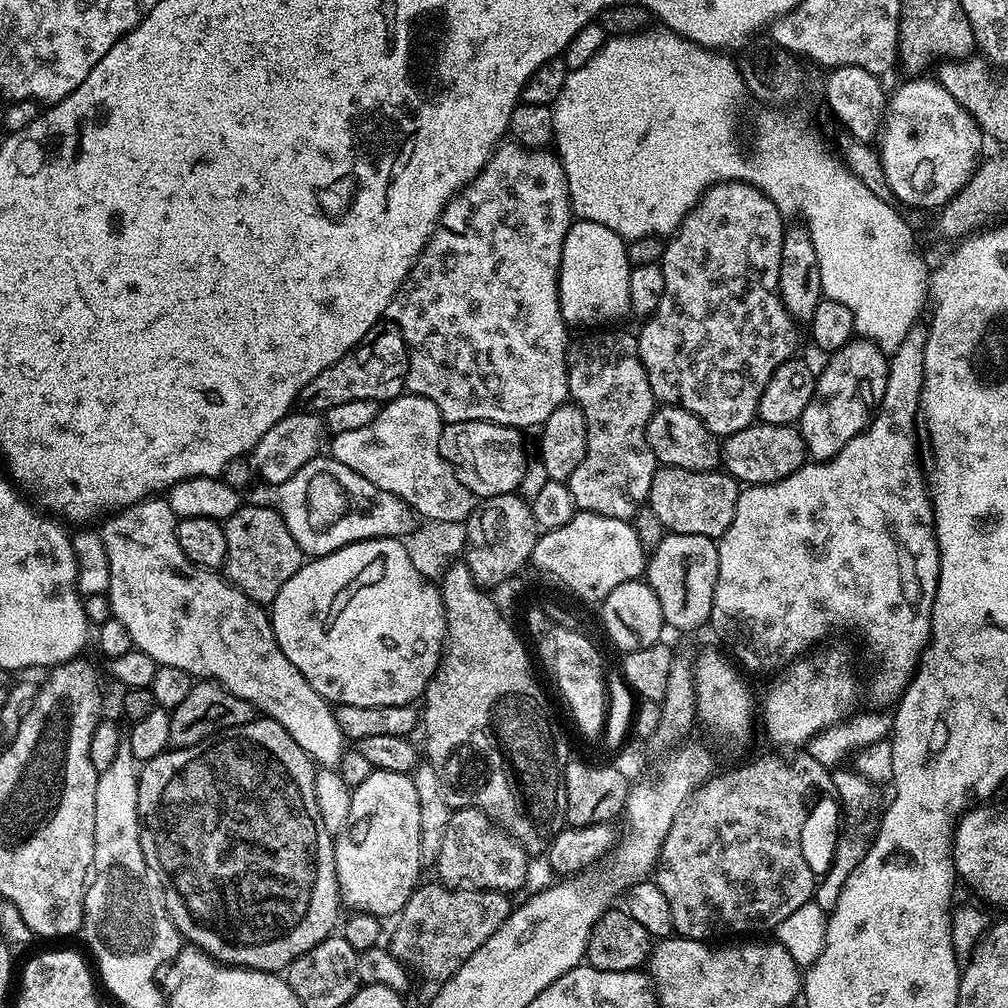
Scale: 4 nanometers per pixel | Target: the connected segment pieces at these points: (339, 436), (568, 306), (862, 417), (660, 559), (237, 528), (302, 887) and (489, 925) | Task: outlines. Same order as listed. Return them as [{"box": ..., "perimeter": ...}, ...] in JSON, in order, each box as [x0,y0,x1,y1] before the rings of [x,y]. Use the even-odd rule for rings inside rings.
[{"box":[330,394,478,522],"perimeter":[[[401,394],[381,407],[370,426],[335,433],[330,440],[330,456],[374,486],[405,500],[415,509],[417,517],[464,522],[478,500],[462,486],[456,471],[440,452],[441,427],[440,411],[434,402],[421,396]]]},{"box":[560,218,632,330],"perimeter":[[[579,218],[573,219],[570,230],[566,234],[566,242],[562,246],[562,262],[560,263],[560,309],[562,310],[562,318],[565,324],[571,326],[576,330],[596,330],[601,326],[612,326],[615,320],[620,320],[625,315],[626,317],[631,313],[630,306],[630,274],[632,268],[628,263],[628,246],[625,240],[619,236],[614,230],[610,230],[606,226],[602,226],[597,220],[582,220]]]},{"box":[798,338,889,462],"perimeter":[[[854,338],[846,346],[827,357],[828,365],[819,369],[816,389],[810,406],[802,410],[798,427],[807,455],[823,462],[836,456],[850,438],[864,431],[872,423],[873,415],[886,394],[889,357],[874,340]]]},{"box":[646,534,718,632],"perimeter":[[[702,534],[665,535],[664,541],[658,545],[646,560],[646,582],[658,594],[658,606],[662,606],[665,625],[669,629],[677,628],[680,632],[688,632],[691,628],[700,628],[709,623],[714,606],[714,590],[718,582],[718,550],[717,541],[711,536]]]},{"box":[223,503,306,605],"perimeter":[[[245,503],[236,509],[227,520],[223,521],[226,534],[226,558],[224,559],[223,575],[229,584],[232,584],[242,594],[246,594],[255,604],[271,605],[274,598],[278,598],[278,590],[294,578],[296,571],[306,562],[302,549],[295,542],[294,537],[287,529],[286,522],[280,517],[275,507],[266,505],[254,506]]]},{"box":[138,718,341,973],"perimeter":[[[257,718],[237,728],[225,728],[223,732],[217,732],[215,736],[209,736],[207,740],[188,748],[172,748],[158,754],[153,760],[143,761],[139,769],[138,818],[142,854],[152,871],[160,873],[168,913],[181,937],[191,947],[199,948],[205,955],[225,966],[252,968],[255,972],[283,973],[289,964],[306,954],[306,950],[314,950],[318,942],[333,935],[335,928],[332,927],[336,919],[337,924],[341,919],[340,887],[336,882],[334,866],[334,836],[326,830],[326,826],[322,826],[320,817],[316,815],[312,798],[312,783],[316,777],[313,768],[312,757],[302,750],[302,746],[298,746],[298,742],[294,742],[294,738],[290,738],[290,734],[286,734],[283,726],[267,718]]]},{"box":[390,882,514,982],"perimeter":[[[439,882],[421,883],[410,894],[406,906],[399,912],[395,921],[396,929],[392,932],[392,944],[390,943],[392,957],[415,975],[417,972],[428,980],[436,980],[435,982],[449,980],[460,969],[462,962],[466,962],[466,958],[470,958],[470,954],[474,954],[474,950],[478,950],[478,946],[482,946],[482,942],[486,942],[486,938],[490,938],[490,934],[494,934],[494,930],[498,930],[498,926],[502,926],[502,922],[512,913],[514,904],[508,900],[511,899],[502,892],[445,888]]]}]

